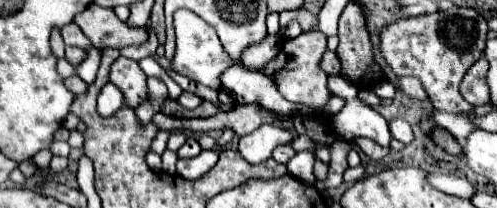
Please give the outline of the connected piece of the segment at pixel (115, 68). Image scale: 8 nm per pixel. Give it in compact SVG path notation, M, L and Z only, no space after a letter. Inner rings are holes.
M119 57L111 65L109 79L123 93L123 105L137 109L141 103L145 103L149 99L147 75L141 69L137 69L137 61Z

